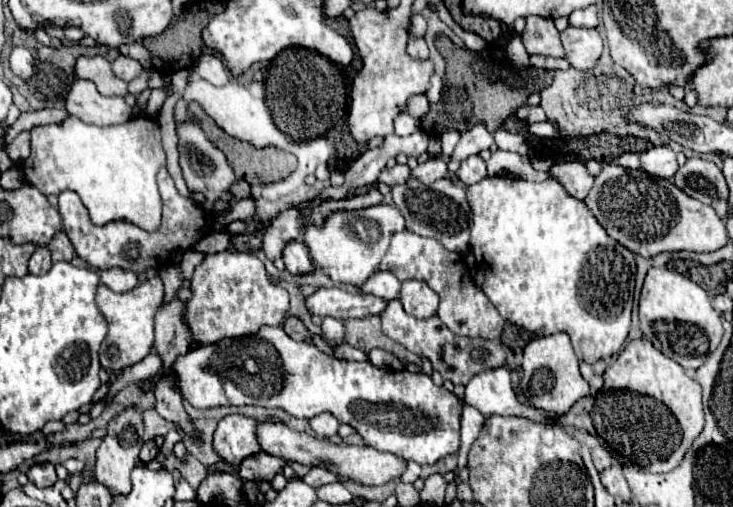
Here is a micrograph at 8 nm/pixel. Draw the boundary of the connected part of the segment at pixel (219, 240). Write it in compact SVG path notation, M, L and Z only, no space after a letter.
M210 232L206 234L196 246L192 246L194 252L202 252L202 254L214 254L214 252L224 252L230 244L230 236L228 234L220 234L220 232Z

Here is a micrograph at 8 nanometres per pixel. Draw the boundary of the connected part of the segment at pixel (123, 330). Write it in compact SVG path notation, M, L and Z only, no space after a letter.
M156 276L132 288L130 292L116 294L108 286L100 284L96 292L96 304L108 322L108 336L100 346L100 364L108 372L120 372L134 366L152 352L154 346L154 314L164 302L164 284Z

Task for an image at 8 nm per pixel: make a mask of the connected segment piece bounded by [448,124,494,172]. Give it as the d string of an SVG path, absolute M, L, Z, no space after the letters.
M476 124L474 128L462 132L460 136L460 142L456 144L452 156L450 156L450 162L448 162L448 170L450 172L456 172L460 168L460 164L472 156L472 154L480 154L482 150L488 150L490 146L494 144L494 136L482 126L482 124Z

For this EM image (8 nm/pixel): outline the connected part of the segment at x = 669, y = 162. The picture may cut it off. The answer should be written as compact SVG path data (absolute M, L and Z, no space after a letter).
M654 146L652 150L642 152L640 162L644 172L662 180L670 180L678 170L676 154L668 146Z

